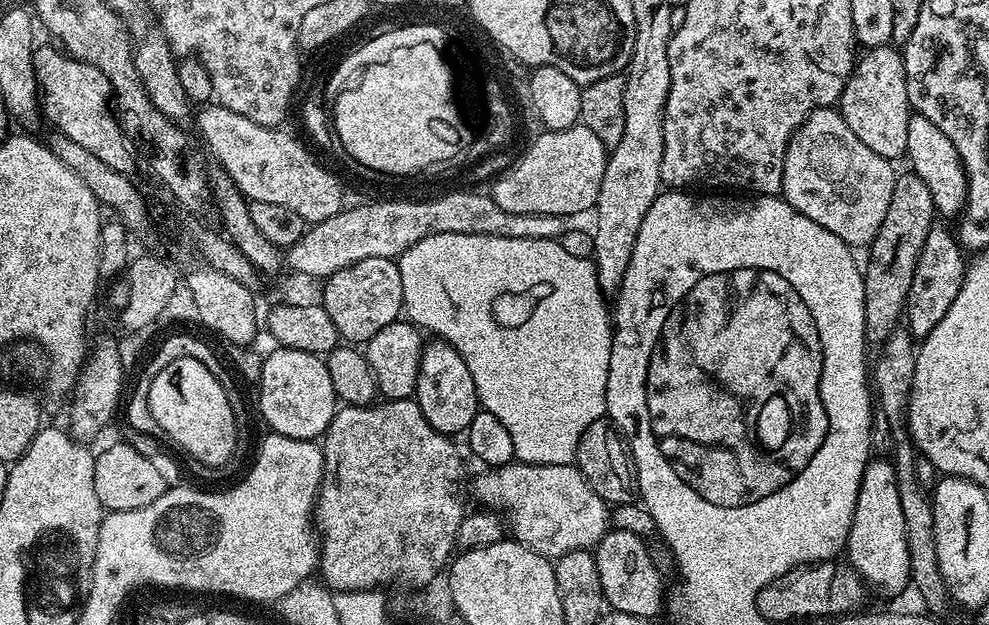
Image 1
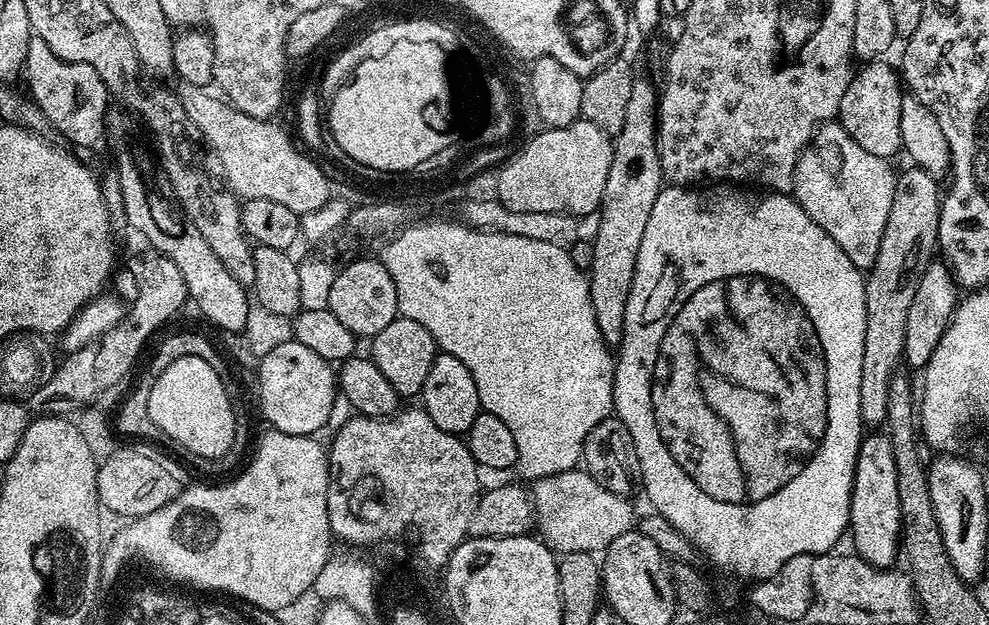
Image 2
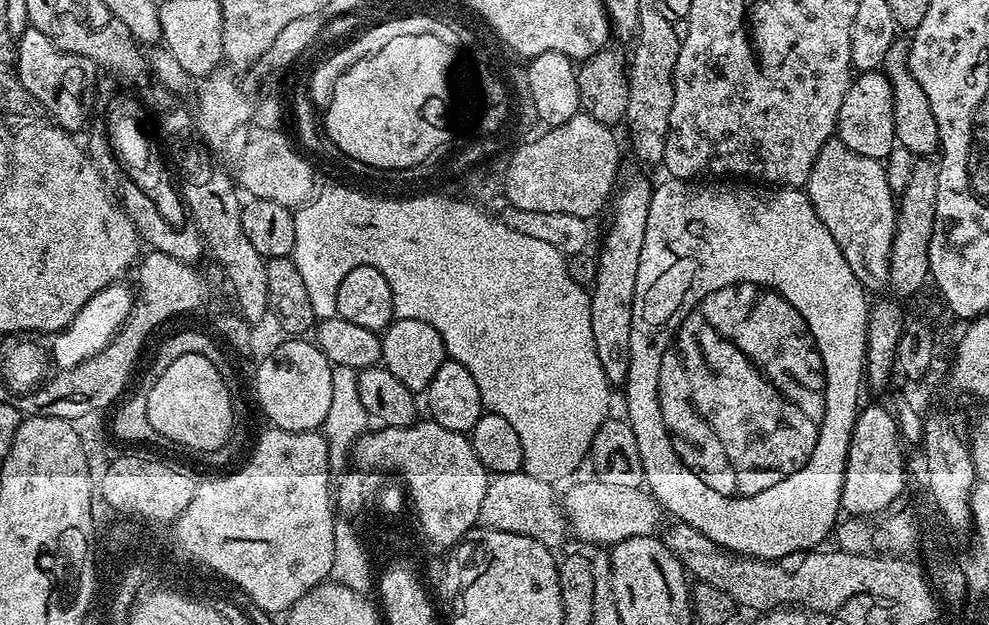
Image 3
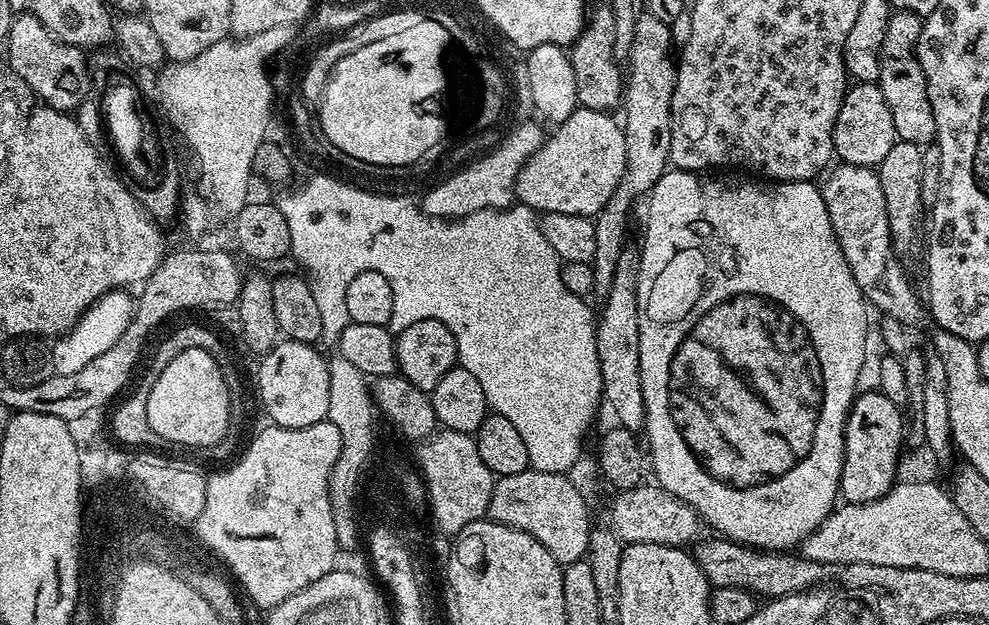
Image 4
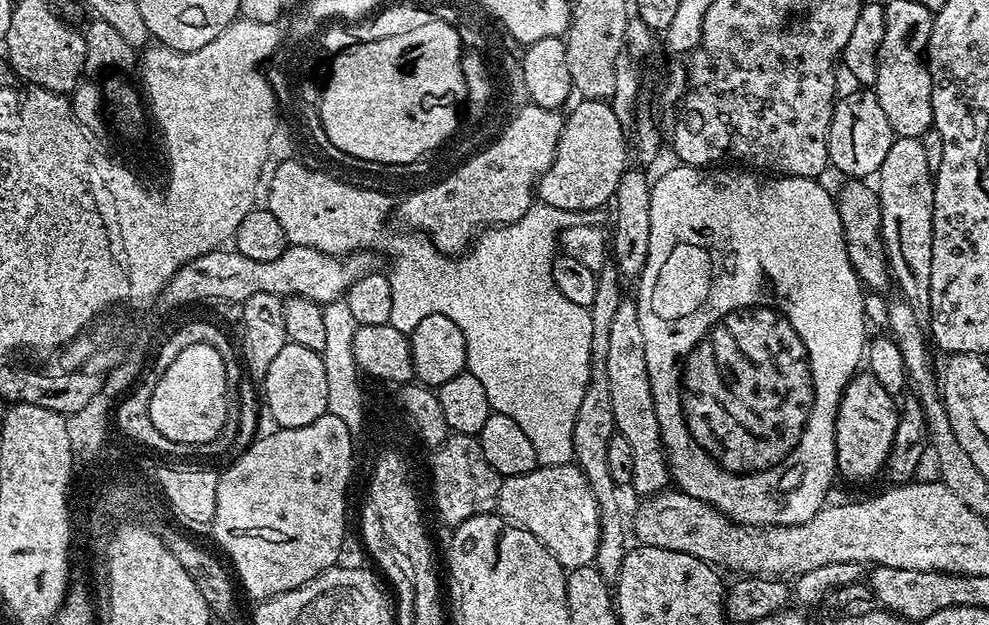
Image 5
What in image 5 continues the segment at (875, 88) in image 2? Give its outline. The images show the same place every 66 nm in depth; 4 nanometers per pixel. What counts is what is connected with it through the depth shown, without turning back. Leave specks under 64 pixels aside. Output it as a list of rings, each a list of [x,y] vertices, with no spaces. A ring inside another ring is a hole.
[[[856,91],[860,92],[848,92],[845,96],[843,93],[837,99],[828,131],[828,158],[833,169],[837,168],[842,175],[848,176],[844,178],[872,178],[879,173],[890,151],[894,133],[875,91]]]

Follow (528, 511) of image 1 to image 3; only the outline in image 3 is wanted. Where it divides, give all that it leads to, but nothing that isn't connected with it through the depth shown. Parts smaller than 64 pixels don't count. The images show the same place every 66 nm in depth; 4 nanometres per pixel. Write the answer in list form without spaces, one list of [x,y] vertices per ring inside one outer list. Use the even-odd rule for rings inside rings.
[[[589,478],[563,493],[562,503],[571,535],[588,544],[596,544],[592,546],[611,546],[626,538],[651,536],[657,531],[656,527],[661,527],[662,509],[651,492],[643,487],[606,486],[606,482]]]

